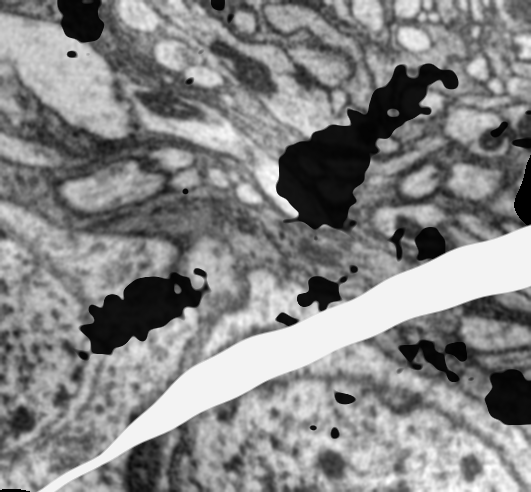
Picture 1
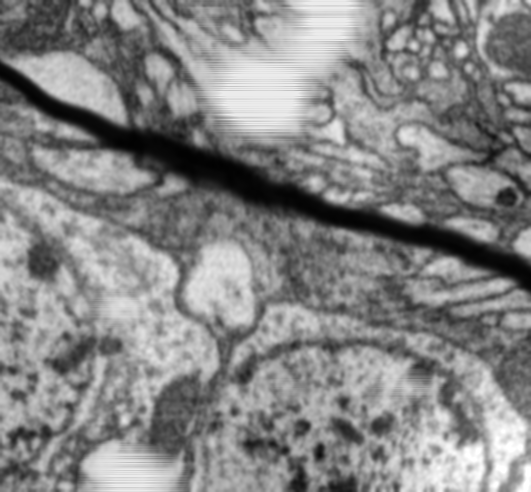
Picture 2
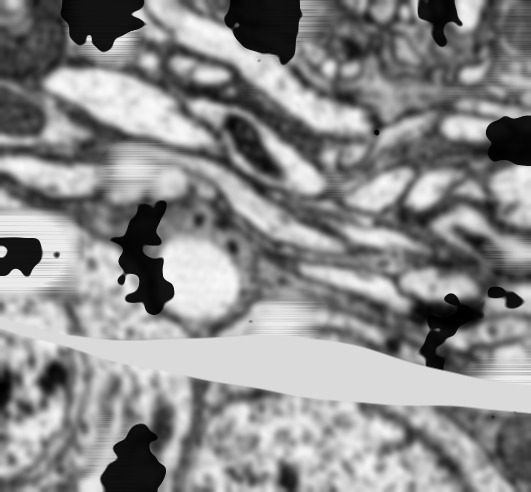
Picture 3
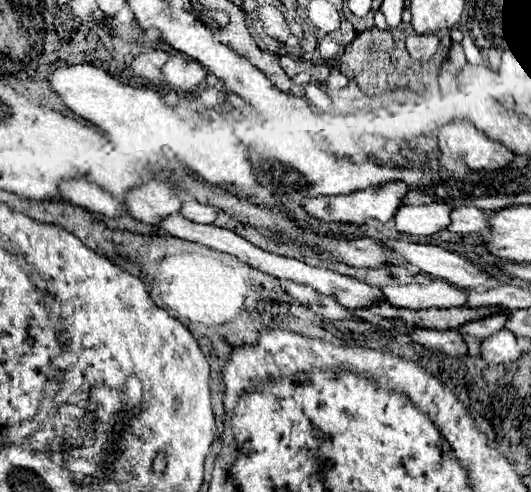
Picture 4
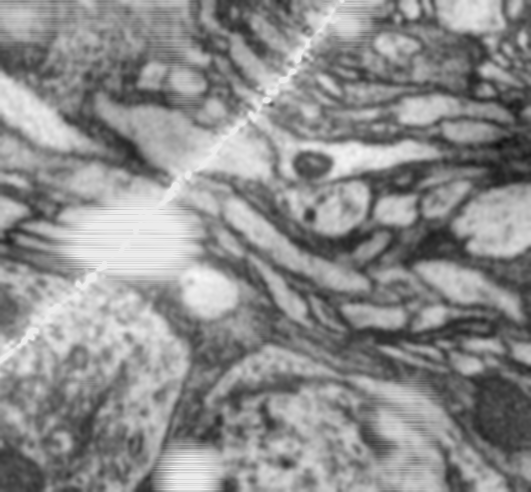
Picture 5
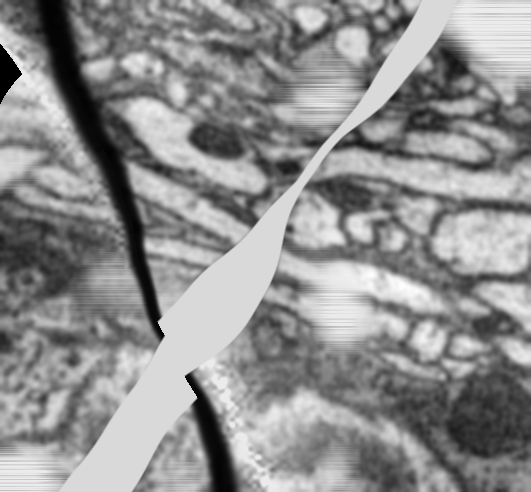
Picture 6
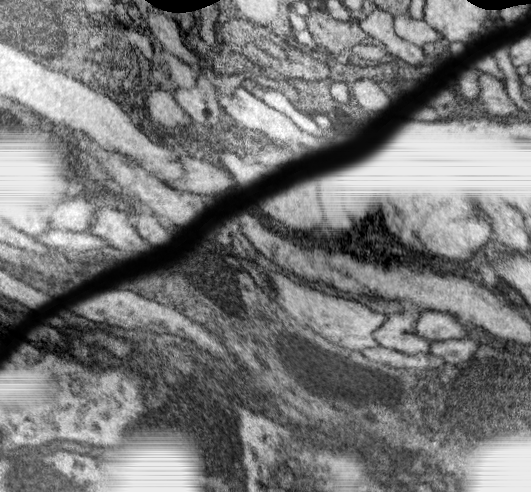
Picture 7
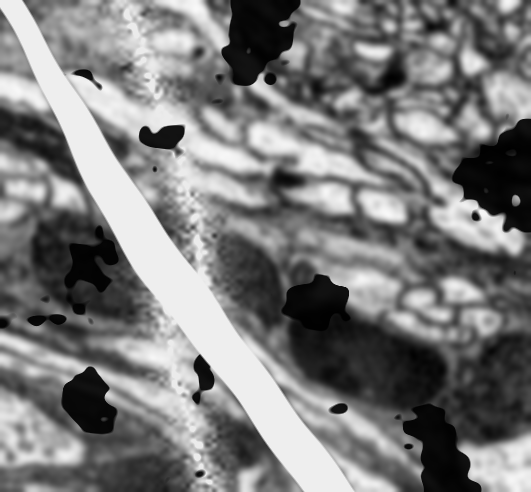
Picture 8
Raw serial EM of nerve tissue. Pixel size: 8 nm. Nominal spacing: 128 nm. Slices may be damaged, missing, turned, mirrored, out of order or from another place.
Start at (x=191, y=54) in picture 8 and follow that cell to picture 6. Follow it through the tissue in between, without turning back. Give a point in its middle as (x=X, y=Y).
(x=142, y=64)

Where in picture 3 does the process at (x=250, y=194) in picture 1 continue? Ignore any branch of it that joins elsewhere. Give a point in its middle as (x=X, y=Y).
(x=206, y=191)

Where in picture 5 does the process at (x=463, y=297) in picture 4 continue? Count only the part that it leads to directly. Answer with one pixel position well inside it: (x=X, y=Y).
(x=362, y=315)

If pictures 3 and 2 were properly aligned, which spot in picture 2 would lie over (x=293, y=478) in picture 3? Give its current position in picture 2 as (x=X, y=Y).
(x=323, y=447)

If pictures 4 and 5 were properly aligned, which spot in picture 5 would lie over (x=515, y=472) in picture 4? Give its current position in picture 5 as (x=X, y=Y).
(x=524, y=473)

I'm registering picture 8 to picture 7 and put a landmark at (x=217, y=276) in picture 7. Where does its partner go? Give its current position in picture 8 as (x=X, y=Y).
(x=260, y=279)

